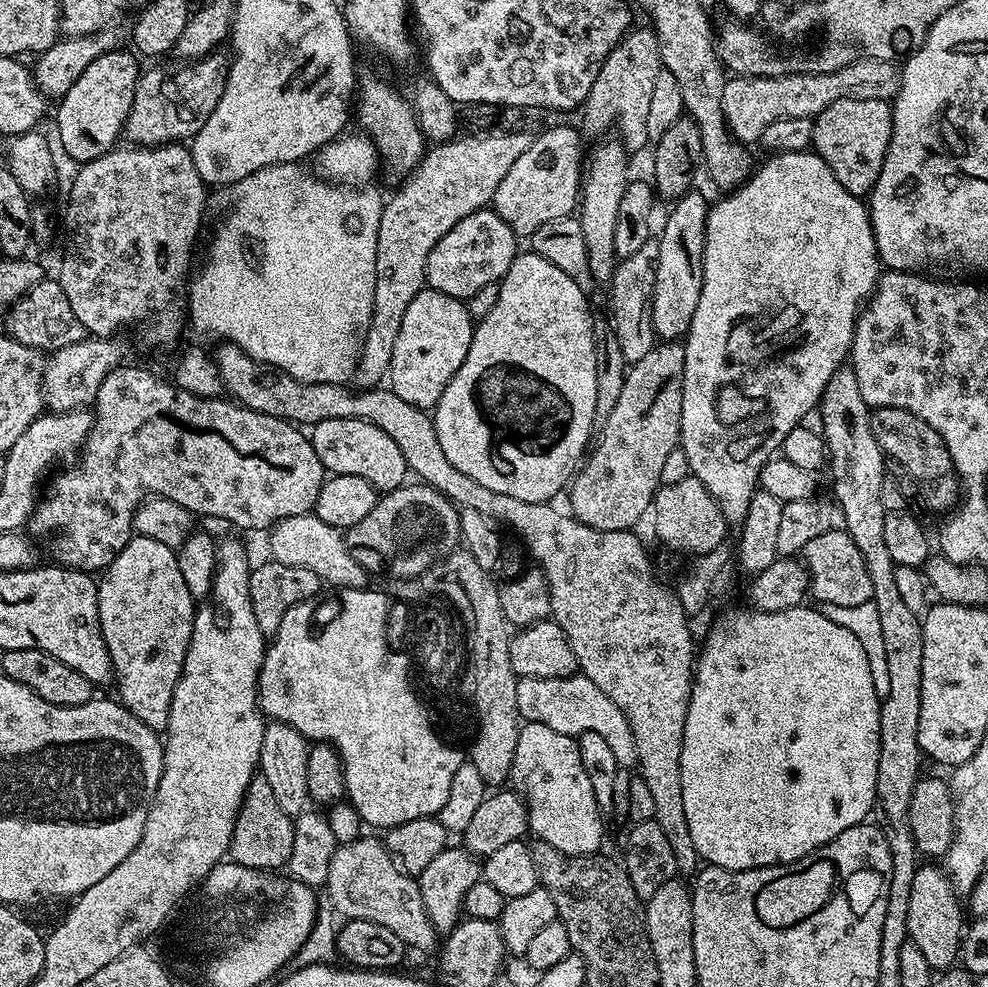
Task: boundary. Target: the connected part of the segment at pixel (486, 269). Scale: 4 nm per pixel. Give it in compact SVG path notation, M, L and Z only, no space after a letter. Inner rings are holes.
M491 207L480 208L474 214L466 214L450 234L446 234L430 250L428 265L424 271L427 287L438 290L442 294L450 294L454 298L467 302L472 295L478 294L482 286L499 282L510 270L510 262L518 255L518 237L516 231Z

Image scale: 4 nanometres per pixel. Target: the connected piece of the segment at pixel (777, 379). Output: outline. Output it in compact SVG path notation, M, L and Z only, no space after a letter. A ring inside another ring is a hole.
M814 150L806 152L777 152L769 155L767 158L769 160L764 165L761 163L743 184L733 188L727 194L721 195L721 200L709 207L708 217L706 218L706 230L704 231L704 281L702 282L702 294L698 298L698 310L694 310L694 318L692 319L690 330L683 341L684 389L682 390L682 426L680 427L679 447L683 448L686 454L689 473L698 477L702 482L702 486L706 486L706 490L710 490L710 494L718 502L718 506L722 510L722 514L729 526L739 526L744 523L746 510L750 510L750 498L754 498L754 494L758 491L760 471L764 469L765 464L769 460L773 459L774 454L781 451L786 434L790 434L790 430L801 427L804 417L819 405L820 398L824 395L824 388L830 382L830 378L836 373L837 368L841 367L849 359L852 351L854 330L856 329L856 317L862 311L862 302L867 301L872 293L876 291L876 285L882 275L880 255L874 242L874 230L868 217L867 203L861 197L850 194L850 190L846 190L846 186L842 186L842 182L838 182L838 178L834 178L830 166L826 166L826 162L822 162L822 158Z

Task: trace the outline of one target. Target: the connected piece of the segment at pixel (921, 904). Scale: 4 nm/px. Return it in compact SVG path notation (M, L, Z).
M917 867L914 883L910 886L908 939L911 944L918 946L918 950L922 950L922 954L926 954L926 962L930 962L934 970L947 970L957 963L966 931L963 911L961 897L952 887L952 881L943 867Z

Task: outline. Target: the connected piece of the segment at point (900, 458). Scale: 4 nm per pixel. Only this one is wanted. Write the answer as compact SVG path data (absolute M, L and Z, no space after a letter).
M878 408L871 413L872 433L878 446L889 461L897 460L903 471L916 479L921 489L928 491L928 504L936 512L948 514L961 503L962 485L956 474L956 467L950 458L950 450L938 434L922 418L906 408Z

